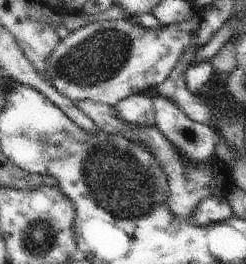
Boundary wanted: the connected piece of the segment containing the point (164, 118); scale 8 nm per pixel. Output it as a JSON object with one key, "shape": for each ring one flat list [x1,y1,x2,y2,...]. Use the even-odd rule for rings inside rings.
{"shape":[[157,95,152,100,154,107,154,122,157,129,172,143,181,155,186,157,186,163,202,163,215,157,214,147,218,130,213,125,200,124,189,119,185,112,174,101]]}

